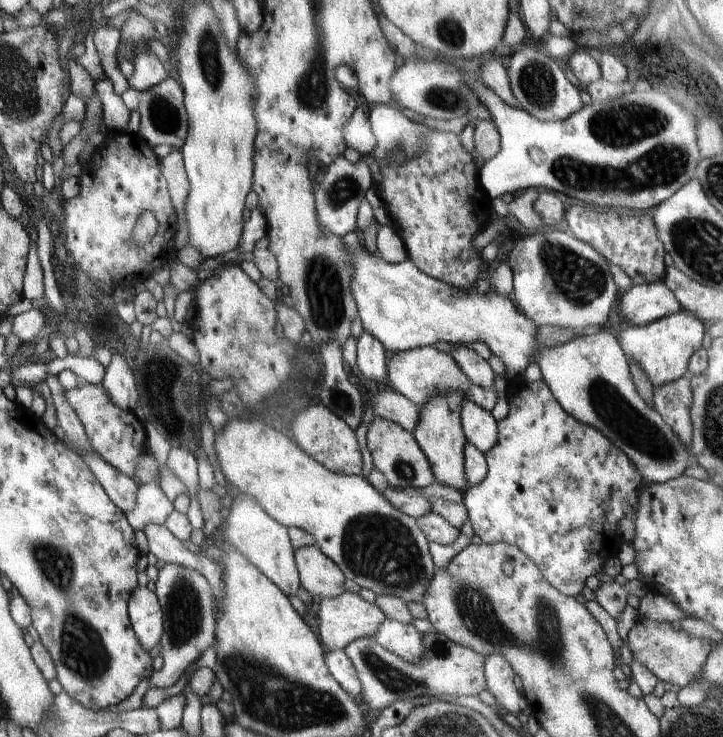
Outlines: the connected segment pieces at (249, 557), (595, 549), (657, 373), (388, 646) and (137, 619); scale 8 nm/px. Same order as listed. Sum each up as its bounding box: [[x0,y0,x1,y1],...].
[[223,489,300,597],[462,375,644,597],[616,311,707,388],[373,618,426,664],[127,586,164,653]]

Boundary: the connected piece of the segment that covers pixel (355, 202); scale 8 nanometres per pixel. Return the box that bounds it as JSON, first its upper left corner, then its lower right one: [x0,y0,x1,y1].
[314,156,376,236]

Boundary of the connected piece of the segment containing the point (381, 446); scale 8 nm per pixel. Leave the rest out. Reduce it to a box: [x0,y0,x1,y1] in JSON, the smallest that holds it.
[366,416,436,491]

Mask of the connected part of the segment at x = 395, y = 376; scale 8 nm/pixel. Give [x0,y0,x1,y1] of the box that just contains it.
[387,346,472,408]

